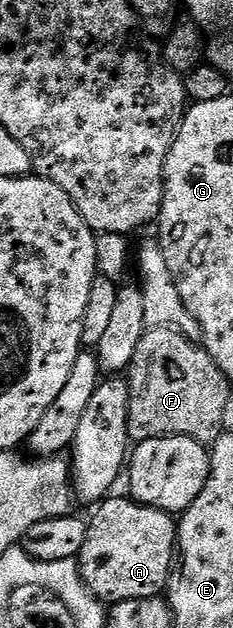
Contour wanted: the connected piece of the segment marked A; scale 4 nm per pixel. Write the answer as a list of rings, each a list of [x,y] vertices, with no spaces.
[[[110,497],[94,510],[98,511],[88,520],[87,541],[79,556],[81,580],[105,605],[158,598],[169,586],[178,554],[178,520],[168,511],[124,498]]]

